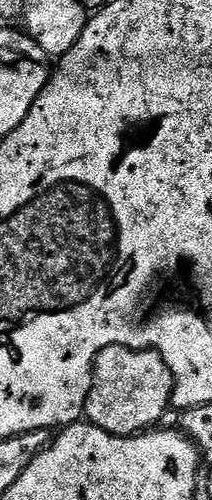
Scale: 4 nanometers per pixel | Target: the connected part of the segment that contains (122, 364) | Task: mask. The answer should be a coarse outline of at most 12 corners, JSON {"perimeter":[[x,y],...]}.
{"perimeter":[[153,349],[97,355],[84,415],[131,438],[171,408],[174,374]]}

